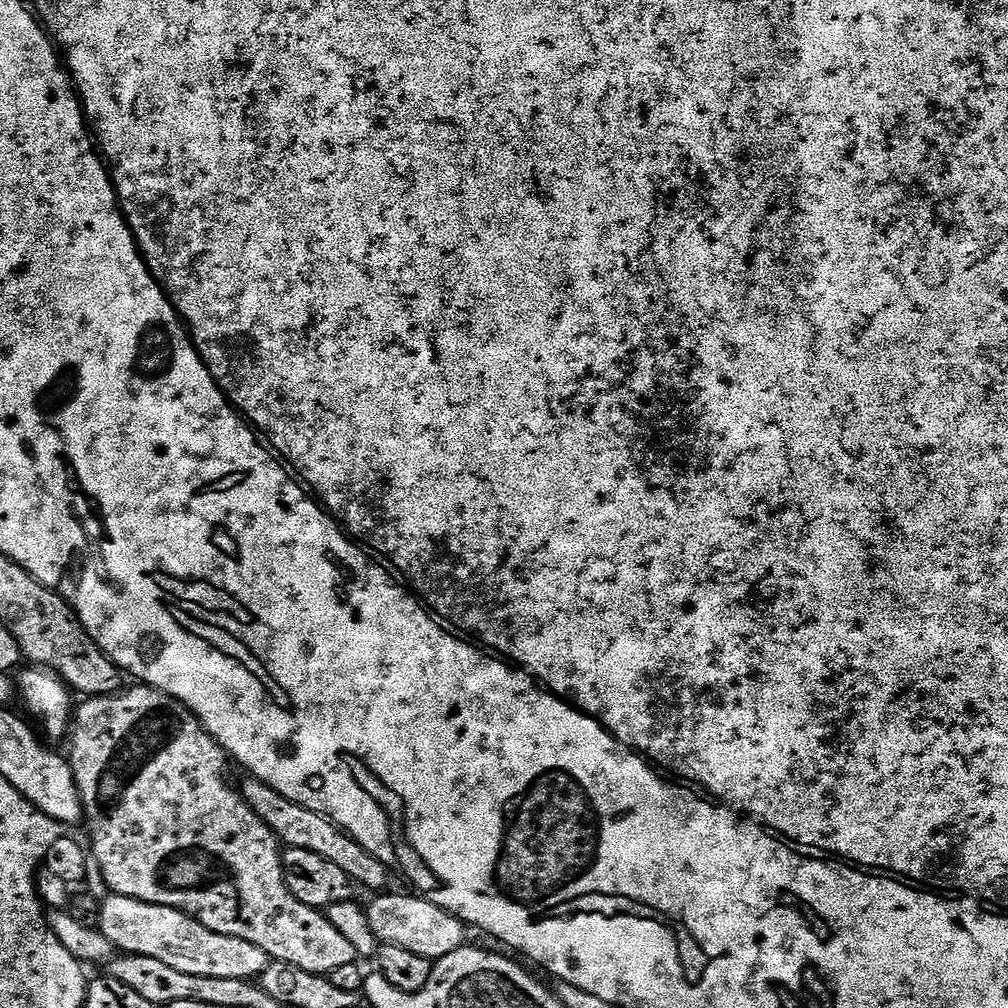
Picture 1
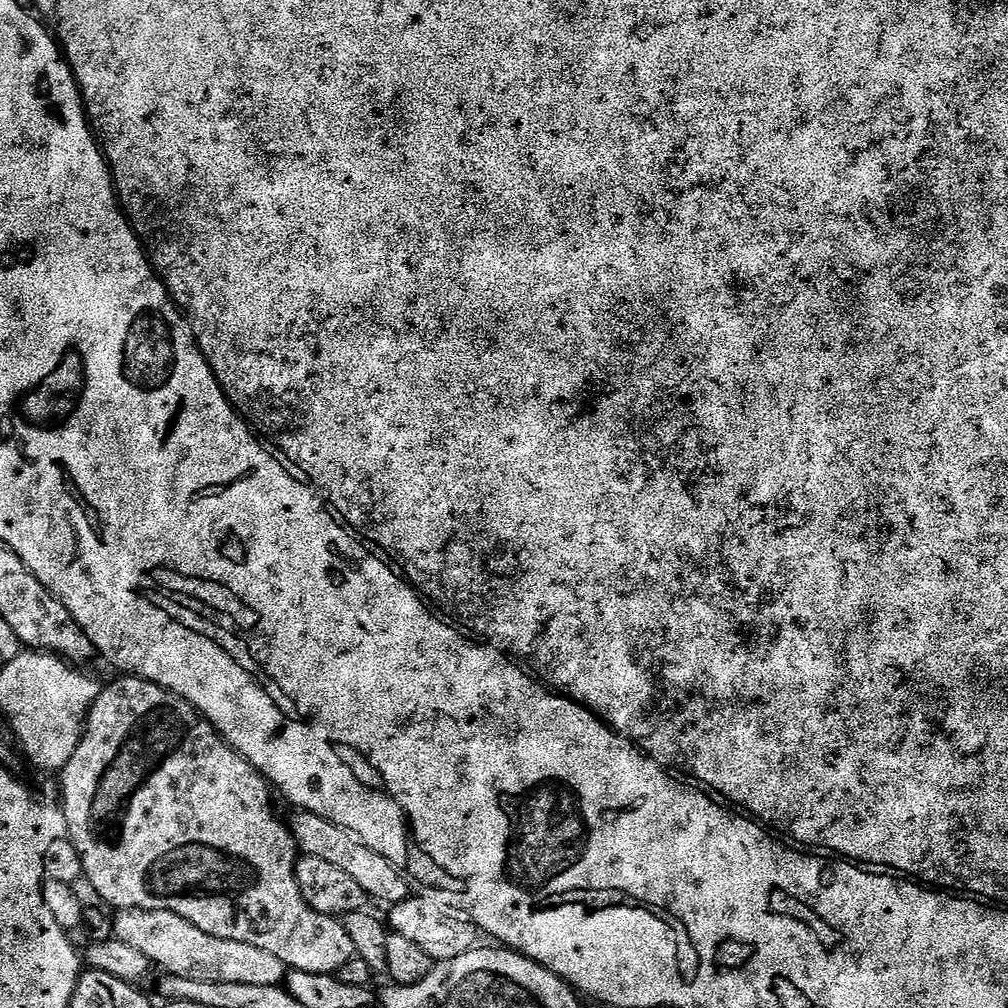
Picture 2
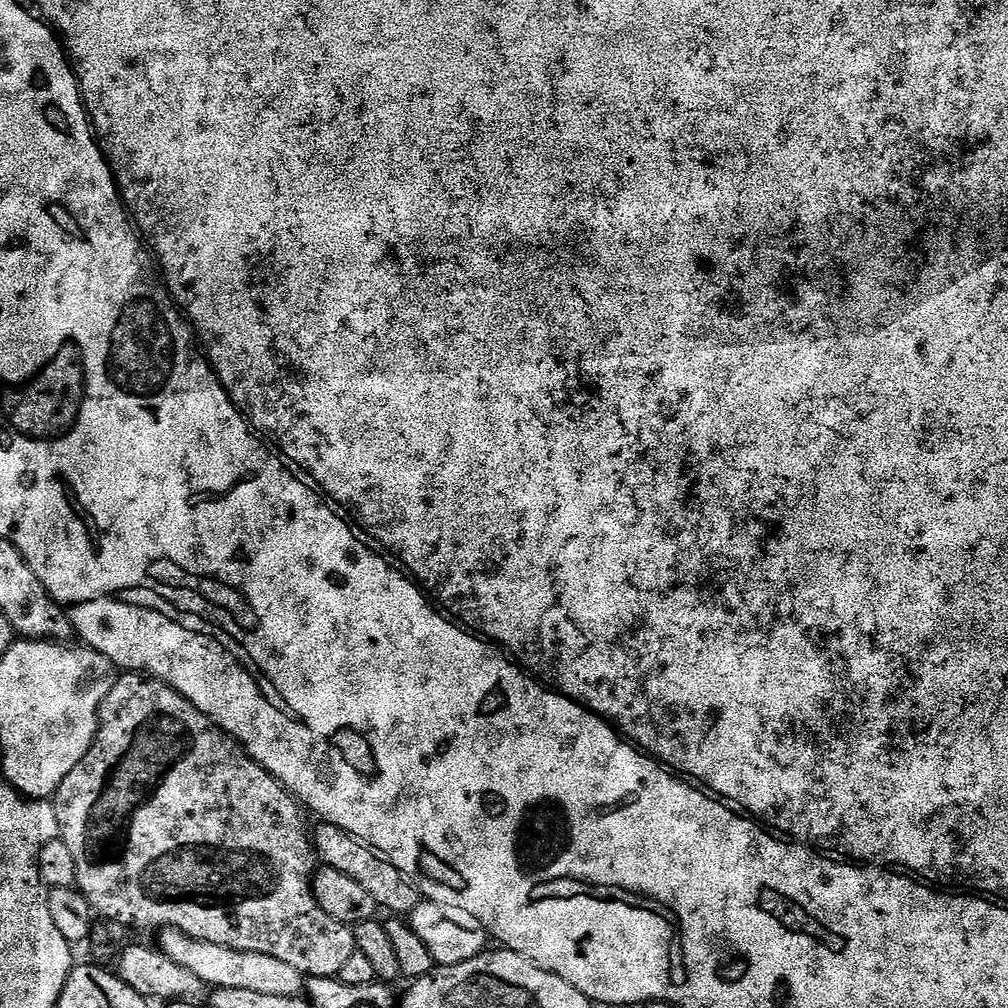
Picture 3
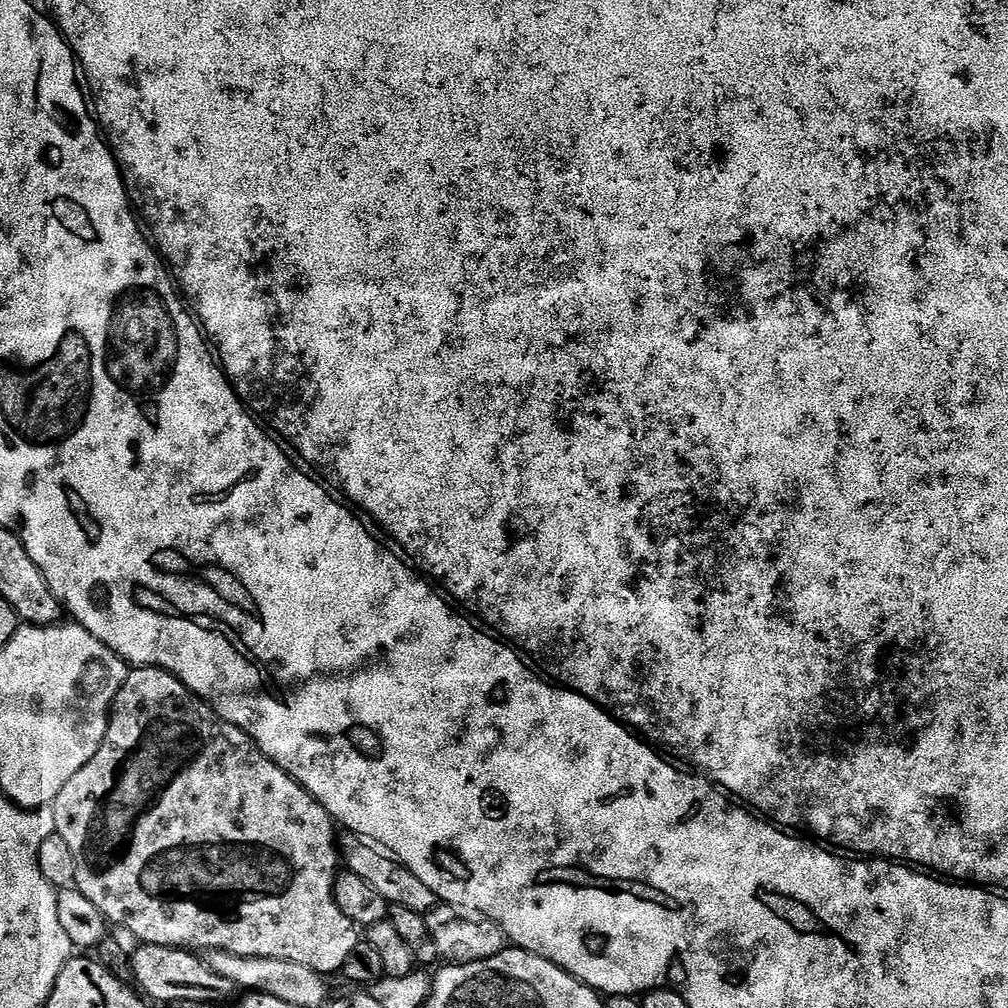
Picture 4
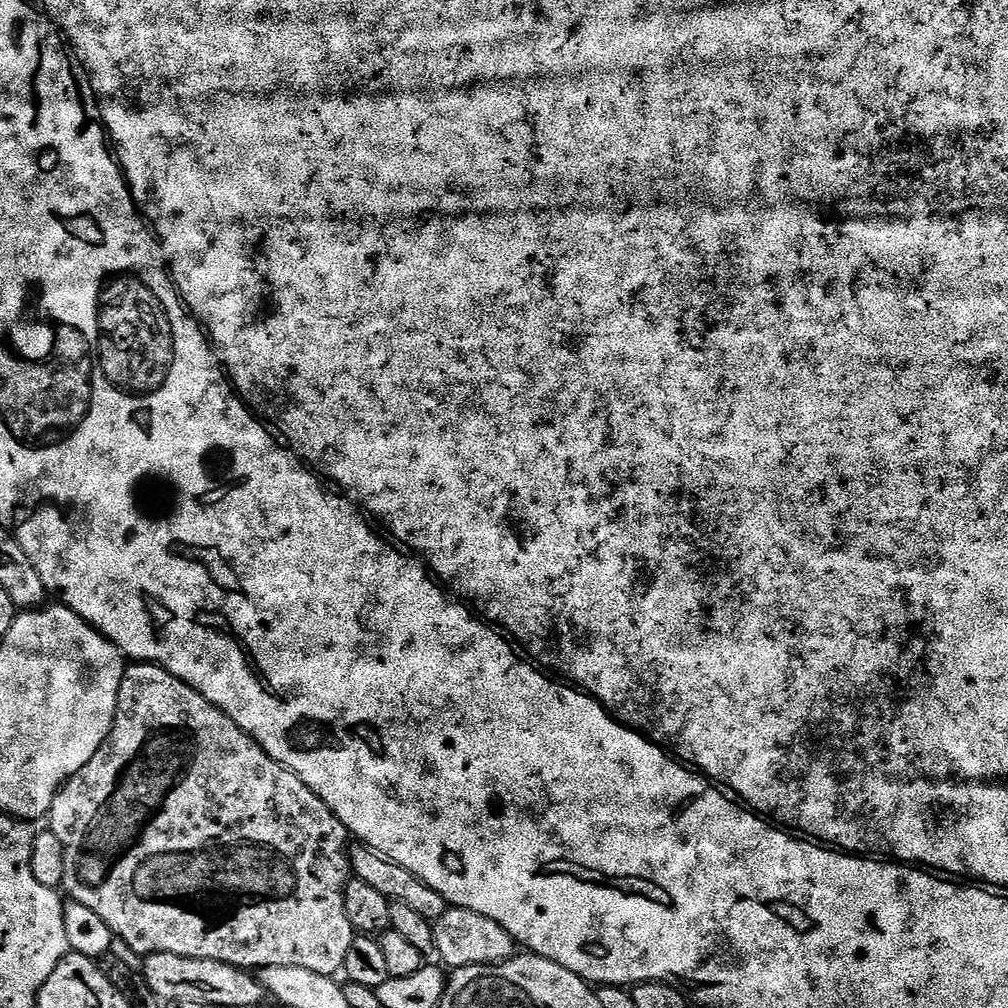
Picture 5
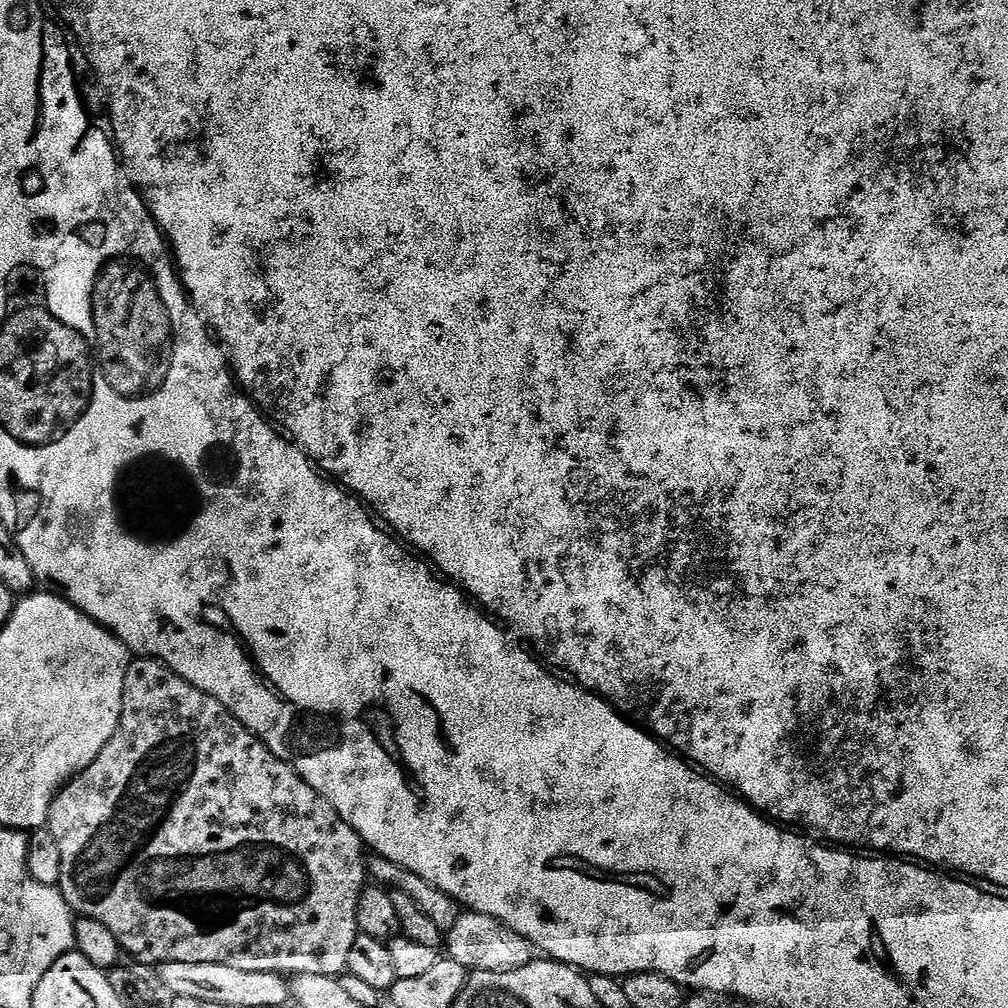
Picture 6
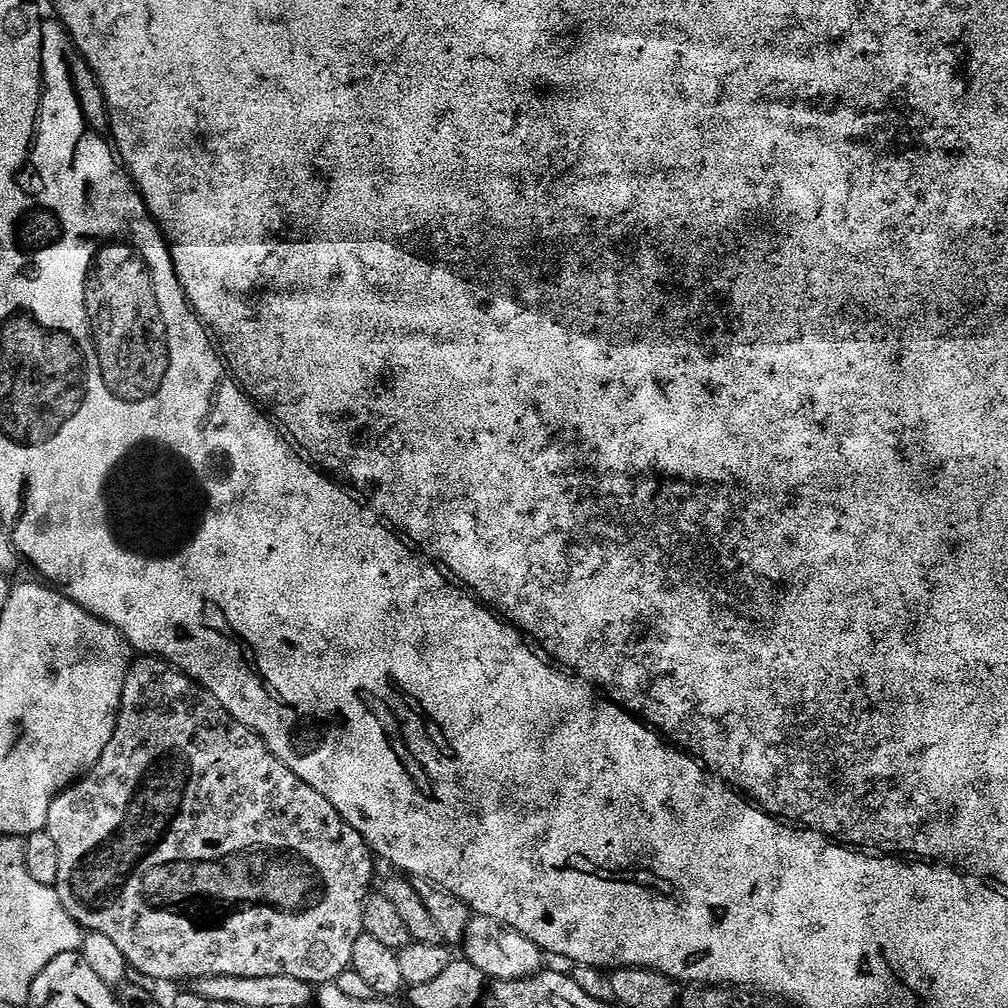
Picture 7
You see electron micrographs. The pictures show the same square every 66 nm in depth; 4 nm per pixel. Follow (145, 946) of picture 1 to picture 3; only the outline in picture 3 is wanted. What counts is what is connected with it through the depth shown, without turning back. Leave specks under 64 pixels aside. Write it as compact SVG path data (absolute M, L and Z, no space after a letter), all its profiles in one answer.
M165 928L159 933L159 936L160 951L166 953L170 958L174 958L180 964L185 964L190 970L194 970L194 974L203 978L205 985L236 990L258 990L262 994L282 994L283 996L299 996L305 991L306 977L304 973L299 972L294 966L290 966L290 962L282 962L282 958L270 958L270 954L236 950L227 946L218 946L214 942L196 940L195 937L188 936L178 928Z

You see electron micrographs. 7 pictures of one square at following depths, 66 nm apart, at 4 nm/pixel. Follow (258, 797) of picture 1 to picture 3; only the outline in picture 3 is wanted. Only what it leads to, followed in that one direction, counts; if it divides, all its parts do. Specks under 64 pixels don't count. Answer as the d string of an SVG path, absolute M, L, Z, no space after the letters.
M320 822L314 828L314 843L317 857L327 867L334 870L342 870L342 874L347 874L354 878L354 882L362 882L362 886L369 894L374 894L377 905L381 909L389 908L392 914L411 914L422 899L422 893L408 877L390 862L382 852L371 848L365 840L359 840L354 834L342 830L342 826L334 826L327 822Z

